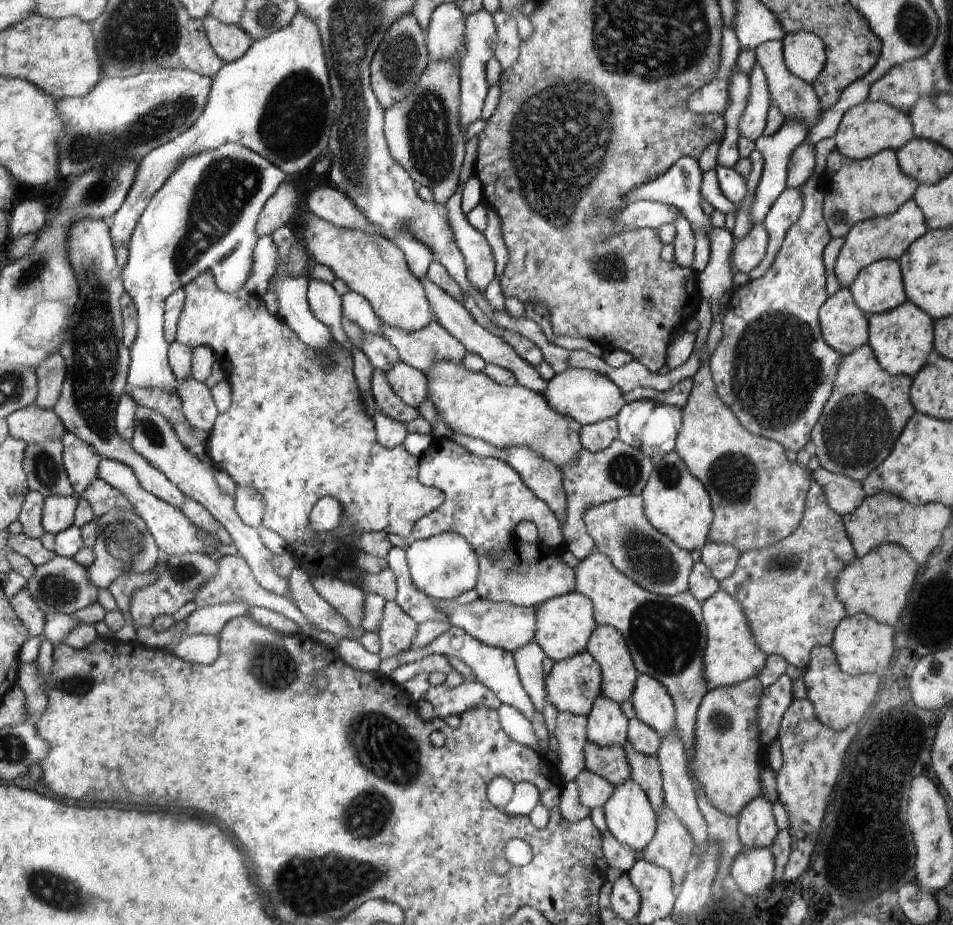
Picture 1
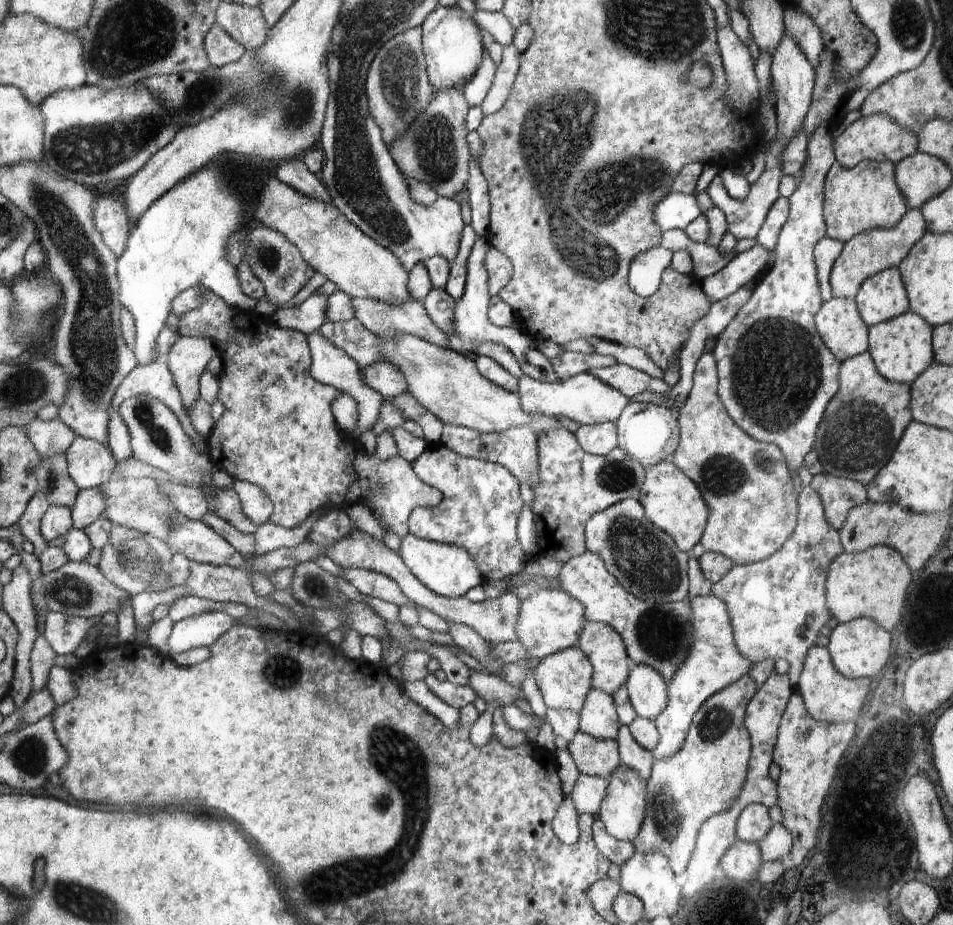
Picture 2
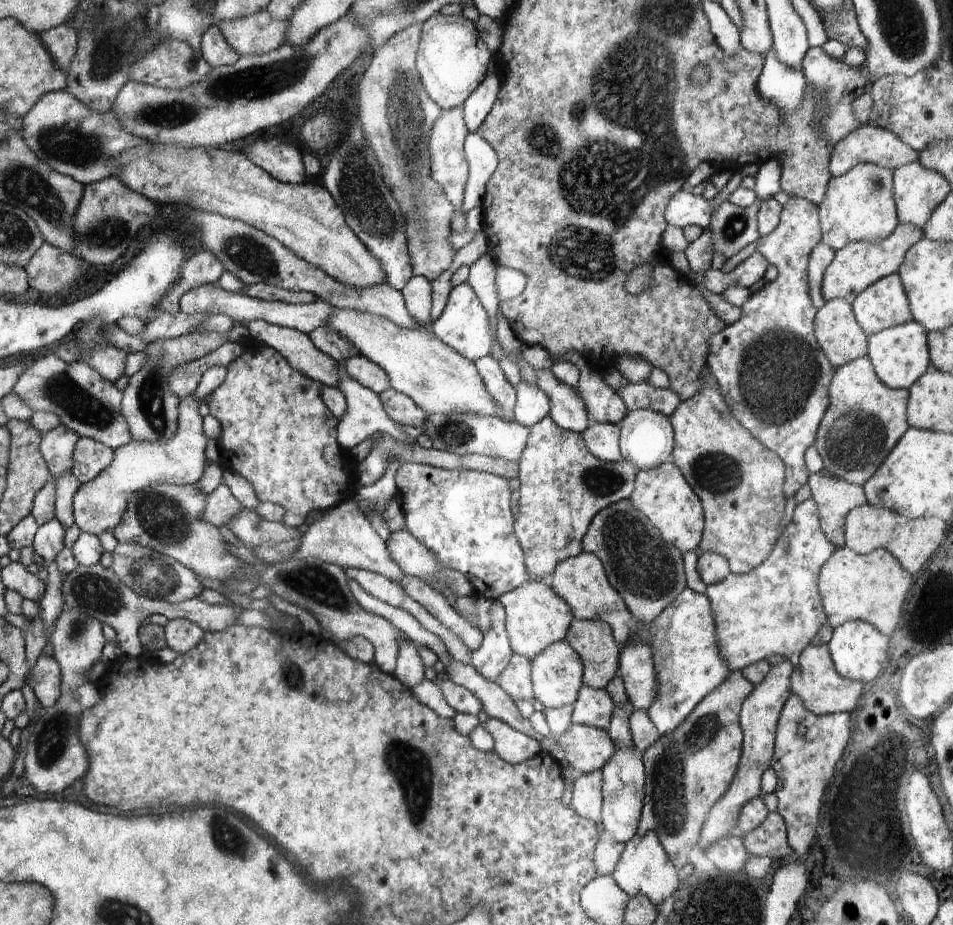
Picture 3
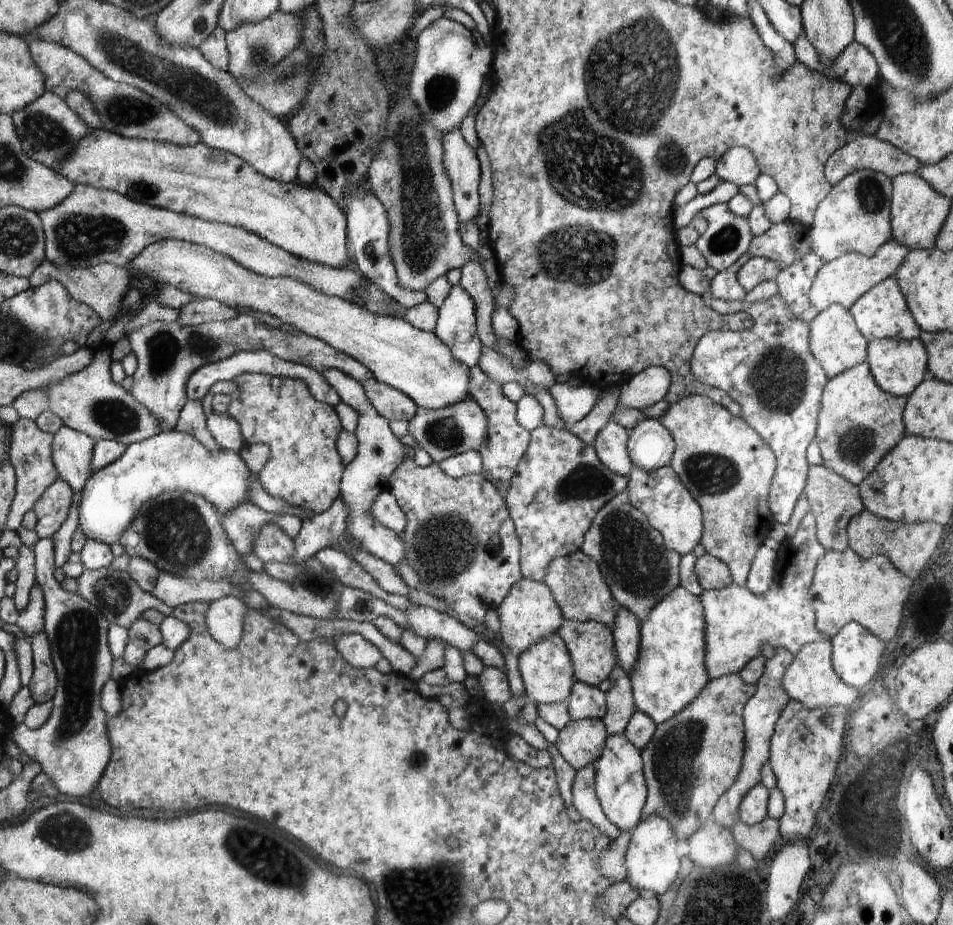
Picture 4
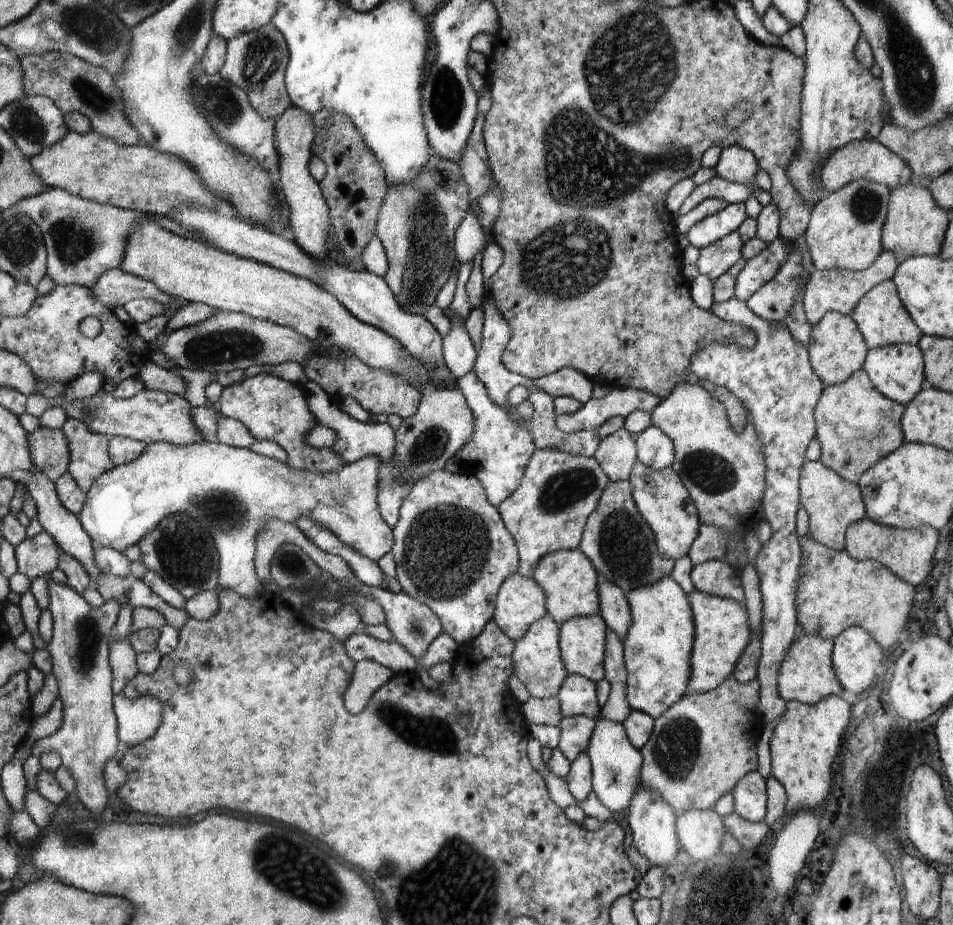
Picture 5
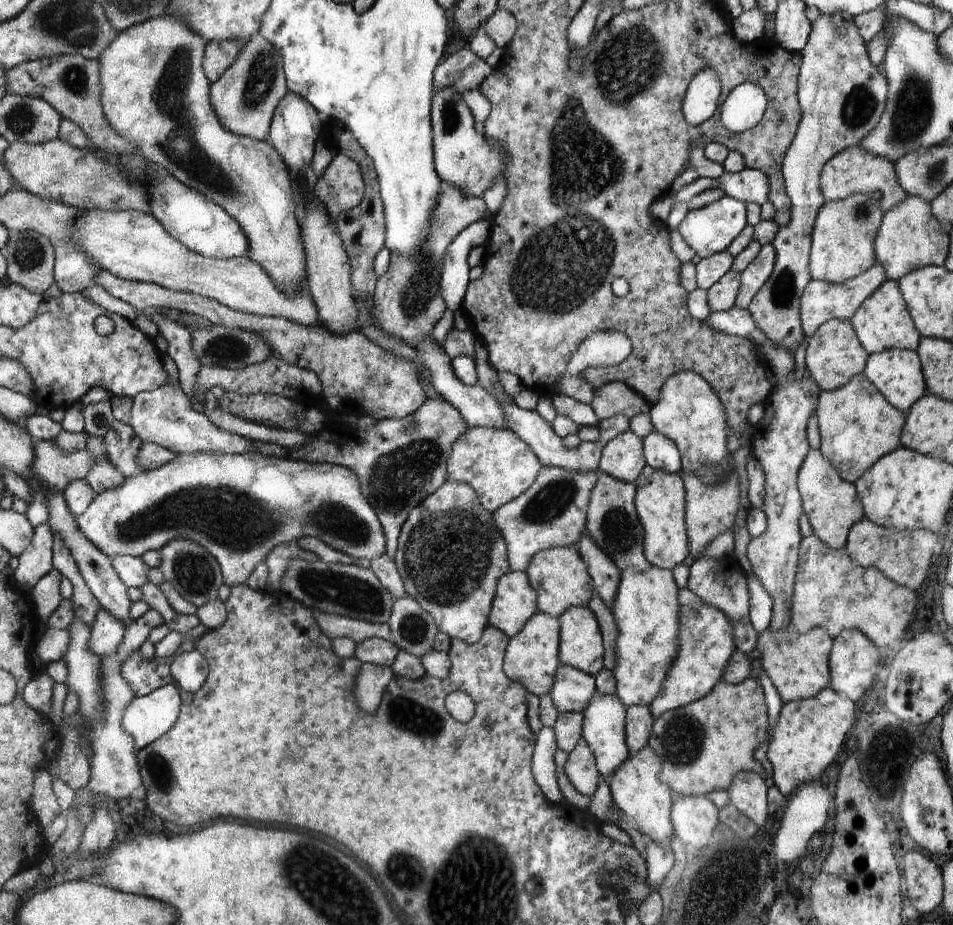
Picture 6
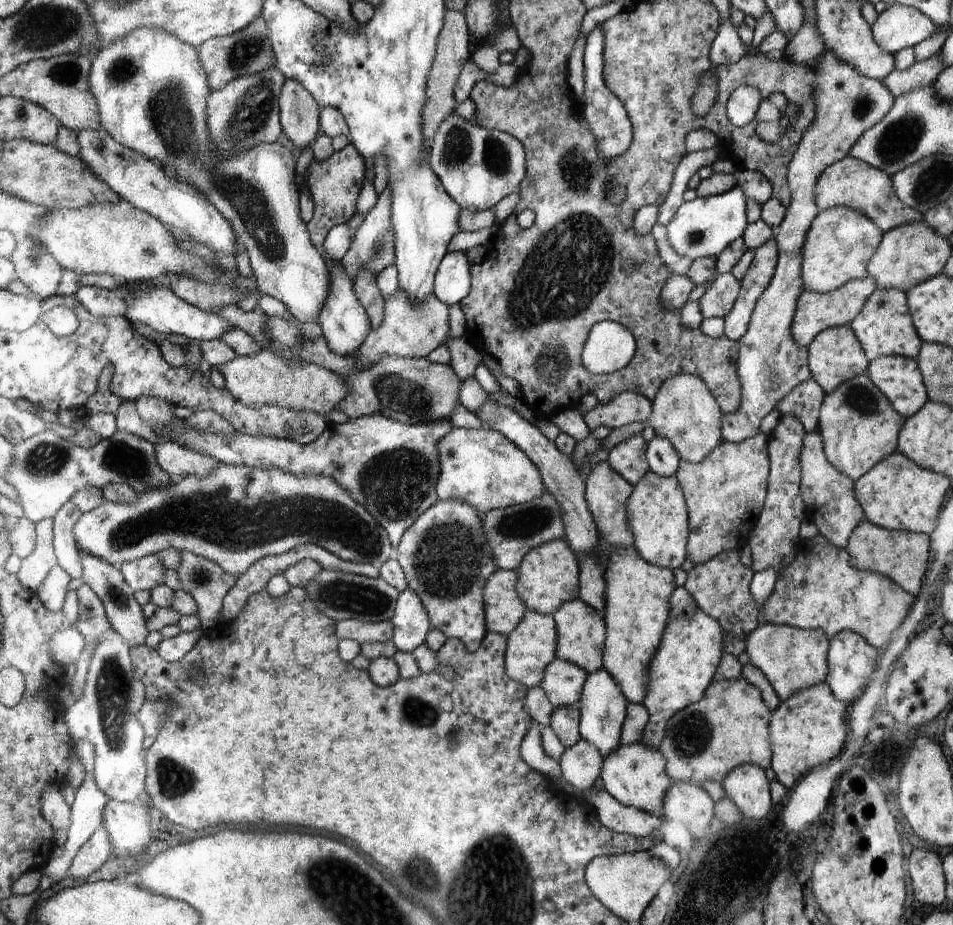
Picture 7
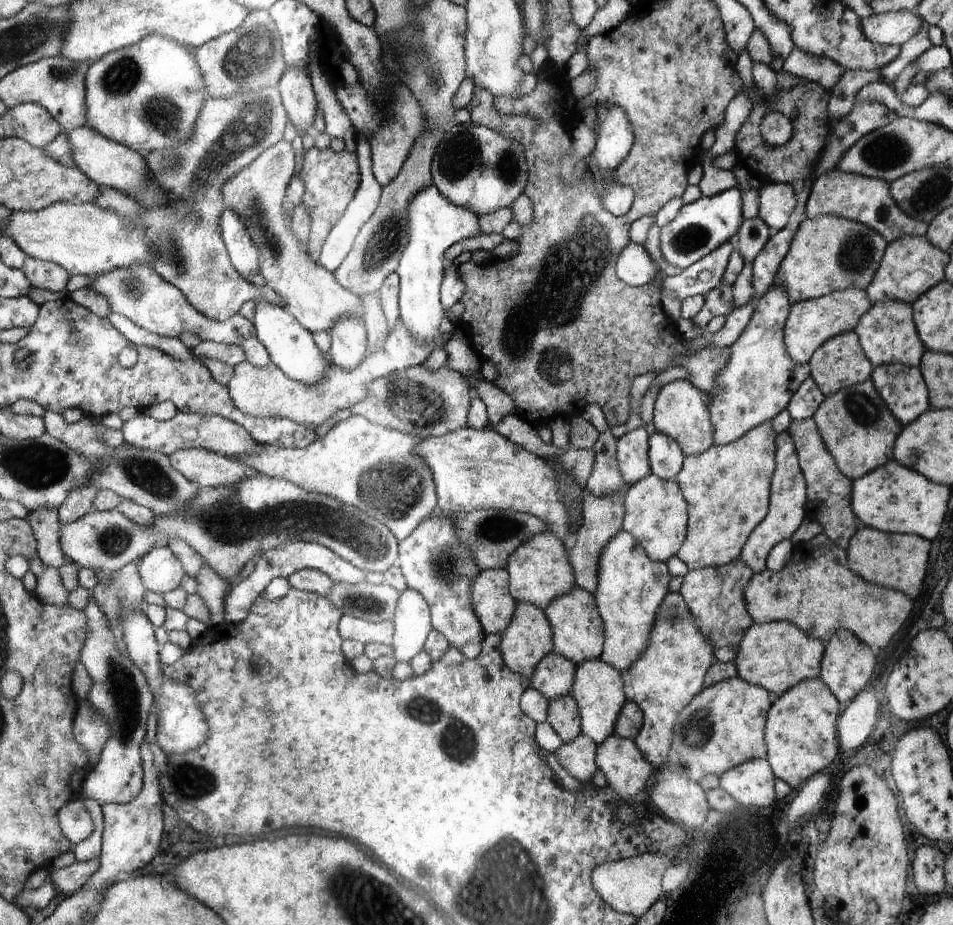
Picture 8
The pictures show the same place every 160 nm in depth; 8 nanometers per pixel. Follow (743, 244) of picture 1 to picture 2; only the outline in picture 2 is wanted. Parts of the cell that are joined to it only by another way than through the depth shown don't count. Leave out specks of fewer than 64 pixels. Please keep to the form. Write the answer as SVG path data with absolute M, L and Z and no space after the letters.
M758 242L752 248L741 252L728 261L728 264L715 272L700 280L702 291L708 297L708 300L713 305L719 300L728 298L732 293L743 290L748 282L757 280L767 270L770 253Z

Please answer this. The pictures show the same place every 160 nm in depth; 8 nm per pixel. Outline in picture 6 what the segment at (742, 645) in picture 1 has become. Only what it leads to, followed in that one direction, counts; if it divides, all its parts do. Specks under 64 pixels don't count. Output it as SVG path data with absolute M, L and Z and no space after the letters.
M652 565L645 572L632 567L621 572L621 579L616 596L611 602L611 611L617 626L615 636L615 665L611 670L616 679L616 694L626 707L649 704L661 691L667 670L677 655L678 640L678 602L679 588L674 582L673 572Z

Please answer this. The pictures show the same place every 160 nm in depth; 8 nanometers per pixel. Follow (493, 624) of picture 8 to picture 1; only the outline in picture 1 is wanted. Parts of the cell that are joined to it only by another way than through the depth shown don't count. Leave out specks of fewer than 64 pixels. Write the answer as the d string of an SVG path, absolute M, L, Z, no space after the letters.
M566 593L539 604L536 609L536 630L534 641L544 651L548 659L555 663L584 651L592 630L597 625L594 620L593 604L583 594Z

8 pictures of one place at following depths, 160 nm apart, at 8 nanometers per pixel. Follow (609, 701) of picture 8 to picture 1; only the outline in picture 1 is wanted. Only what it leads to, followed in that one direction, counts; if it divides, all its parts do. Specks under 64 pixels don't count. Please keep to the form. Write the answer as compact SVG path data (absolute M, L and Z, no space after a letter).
M632 779L626 780L625 783L615 787L612 796L600 812L605 816L610 834L619 840L620 844L630 847L640 856L641 850L652 840L657 825L656 812L642 788Z

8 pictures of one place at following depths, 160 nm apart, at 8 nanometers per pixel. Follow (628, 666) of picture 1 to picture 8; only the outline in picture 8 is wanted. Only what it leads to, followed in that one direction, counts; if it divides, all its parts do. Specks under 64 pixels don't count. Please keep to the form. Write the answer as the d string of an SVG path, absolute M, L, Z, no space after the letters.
M575 586L569 593L553 600L544 610L553 632L553 651L581 665L601 658L605 641L605 626L600 616L595 597L587 590Z

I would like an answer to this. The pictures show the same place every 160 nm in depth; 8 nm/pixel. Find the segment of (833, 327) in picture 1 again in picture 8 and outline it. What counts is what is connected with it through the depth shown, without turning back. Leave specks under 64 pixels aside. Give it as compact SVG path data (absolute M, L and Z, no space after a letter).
M855 330L840 333L834 338L828 339L814 352L808 363L811 377L825 397L833 395L841 388L864 383L865 380L871 378L874 367L864 354Z

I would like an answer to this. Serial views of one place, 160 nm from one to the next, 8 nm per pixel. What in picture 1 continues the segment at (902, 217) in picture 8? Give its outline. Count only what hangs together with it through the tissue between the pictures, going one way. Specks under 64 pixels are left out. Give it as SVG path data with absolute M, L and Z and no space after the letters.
M866 100L845 112L833 137L836 140L836 149L842 156L862 160L886 149L896 152L902 148L914 138L913 124L908 114L888 103Z

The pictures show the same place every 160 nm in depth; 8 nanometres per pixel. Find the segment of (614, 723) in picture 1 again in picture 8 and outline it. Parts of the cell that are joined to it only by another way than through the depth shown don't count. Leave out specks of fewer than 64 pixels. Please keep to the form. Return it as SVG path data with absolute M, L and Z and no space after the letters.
M552 651L535 668L530 688L540 691L548 700L570 694L576 666L566 657Z

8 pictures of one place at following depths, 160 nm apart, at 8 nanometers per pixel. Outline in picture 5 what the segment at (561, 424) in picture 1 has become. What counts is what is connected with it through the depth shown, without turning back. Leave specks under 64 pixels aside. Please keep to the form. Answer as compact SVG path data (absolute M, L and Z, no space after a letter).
M144 219L137 226L137 228L134 227L133 231L129 232L128 243L126 243L125 246L125 256L124 259L121 260L120 267L124 272L153 282L158 287L158 290L165 292L170 297L177 297L178 300L182 299L187 303L204 303L208 306L211 306L214 310L216 310L216 312L239 312L250 315L251 317L274 321L279 325L293 328L299 333L302 333L302 336L310 339L310 342L316 349L329 349L330 347L338 347L339 349L344 349L345 351L355 354L358 358L360 358L360 360L364 361L364 364L370 365L372 368L386 369L396 373L397 375L400 375L402 378L405 378L411 385L414 385L419 390L420 394L422 394L424 391L436 391L438 388L441 388L433 383L433 377L429 375L429 372L425 369L425 367L421 365L417 359L414 359L410 354L408 354L408 352L400 344L396 344L397 340L395 338L392 338L388 333L385 333L383 330L380 330L371 324L366 324L365 322L358 320L351 311L344 307L343 304L340 304L340 301L333 295L333 293L328 292L325 288L317 285L314 281L308 280L306 277L296 276L292 273L283 271L282 269L274 268L272 265L262 264L252 259L245 259L230 253L225 253L224 251L218 250L217 248L214 248L202 241L195 241L194 239L170 232L166 230L166 228L161 227L154 219Z

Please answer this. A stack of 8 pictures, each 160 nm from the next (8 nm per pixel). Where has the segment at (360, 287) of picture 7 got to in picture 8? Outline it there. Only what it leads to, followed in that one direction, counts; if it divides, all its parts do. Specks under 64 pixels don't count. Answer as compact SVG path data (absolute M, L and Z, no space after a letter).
M377 294L360 297L362 301L362 321L367 330L367 352L384 350L389 335Z

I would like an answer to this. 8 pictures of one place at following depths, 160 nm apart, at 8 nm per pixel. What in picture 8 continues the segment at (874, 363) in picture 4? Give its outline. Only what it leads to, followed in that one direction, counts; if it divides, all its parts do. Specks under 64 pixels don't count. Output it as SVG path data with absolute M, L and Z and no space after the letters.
M883 364L873 367L871 379L902 426L912 423L930 408L928 387L919 366Z

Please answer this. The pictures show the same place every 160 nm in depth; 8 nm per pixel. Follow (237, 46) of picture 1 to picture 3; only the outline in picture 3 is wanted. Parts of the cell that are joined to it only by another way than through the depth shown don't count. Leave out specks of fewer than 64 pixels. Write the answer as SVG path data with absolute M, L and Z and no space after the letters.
M217 25L210 26L201 40L199 48L203 58L210 67L225 66L238 63L241 54L226 41L224 33Z

